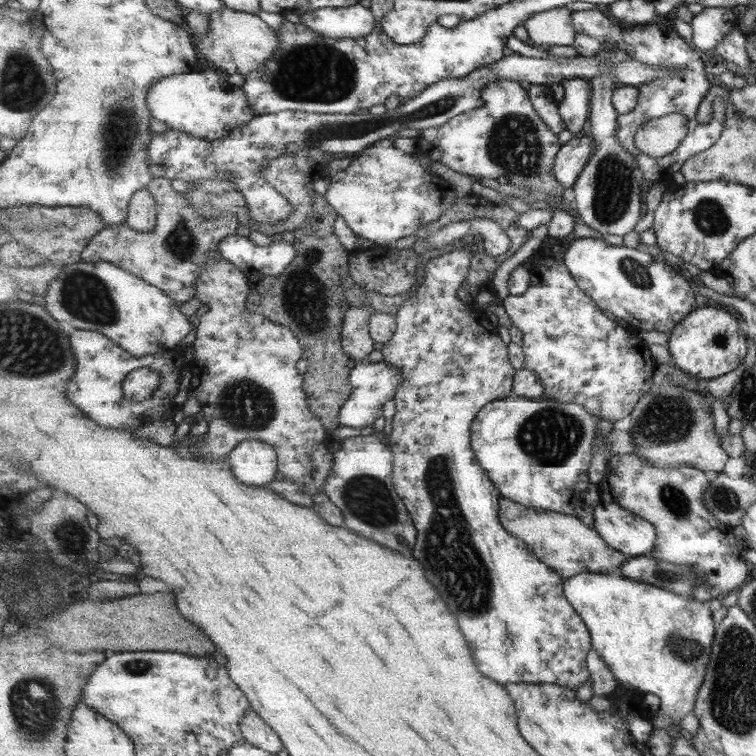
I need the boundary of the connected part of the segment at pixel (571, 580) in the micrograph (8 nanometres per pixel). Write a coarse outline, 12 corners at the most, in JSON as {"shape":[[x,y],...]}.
{"shape":[[596,572],[564,579],[618,680],[695,711],[716,639],[708,602]]}

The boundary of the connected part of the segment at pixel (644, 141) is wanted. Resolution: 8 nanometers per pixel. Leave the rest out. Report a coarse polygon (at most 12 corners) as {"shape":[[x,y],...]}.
{"shape":[[673,112],[637,130],[637,148],[652,158],[675,152],[688,118]]}

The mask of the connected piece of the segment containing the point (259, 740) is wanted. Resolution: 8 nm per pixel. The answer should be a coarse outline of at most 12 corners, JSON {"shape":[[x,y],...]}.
{"shape":[[250,708],[241,721],[246,742],[273,755],[285,750],[275,729]]}

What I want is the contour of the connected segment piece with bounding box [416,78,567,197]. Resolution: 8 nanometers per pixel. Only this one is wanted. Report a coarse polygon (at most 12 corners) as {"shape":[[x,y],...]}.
{"shape":[[518,80],[420,131],[455,172],[565,196],[559,136]]}

